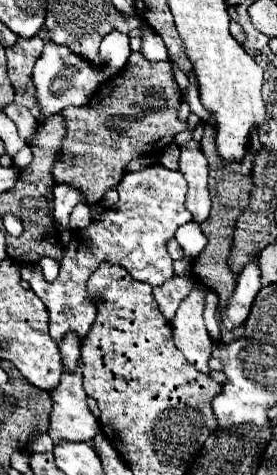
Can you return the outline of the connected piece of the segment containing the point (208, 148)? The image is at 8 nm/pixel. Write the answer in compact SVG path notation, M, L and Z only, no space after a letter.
M206 125L206 131L204 131L204 137L200 141L202 145L202 153L206 155L208 159L208 165L210 165L210 179L208 179L208 189L210 189L210 197L212 197L212 211L210 211L210 217L200 225L202 227L202 233L206 235L208 243L202 251L202 255L198 255L198 259L194 259L192 263L192 275L202 283L206 285L208 289L216 291L218 297L220 297L220 307L226 305L228 297L232 295L234 287L236 287L236 281L234 281L234 275L232 271L228 269L228 255L230 255L230 245L232 245L232 231L234 231L234 223L236 223L236 217L242 213L242 209L248 205L248 197L250 197L250 191L252 191L252 165L254 165L254 153L248 151L244 163L228 163L226 167L222 167L222 159L220 155L216 155L216 147L214 147L214 127L212 125Z

